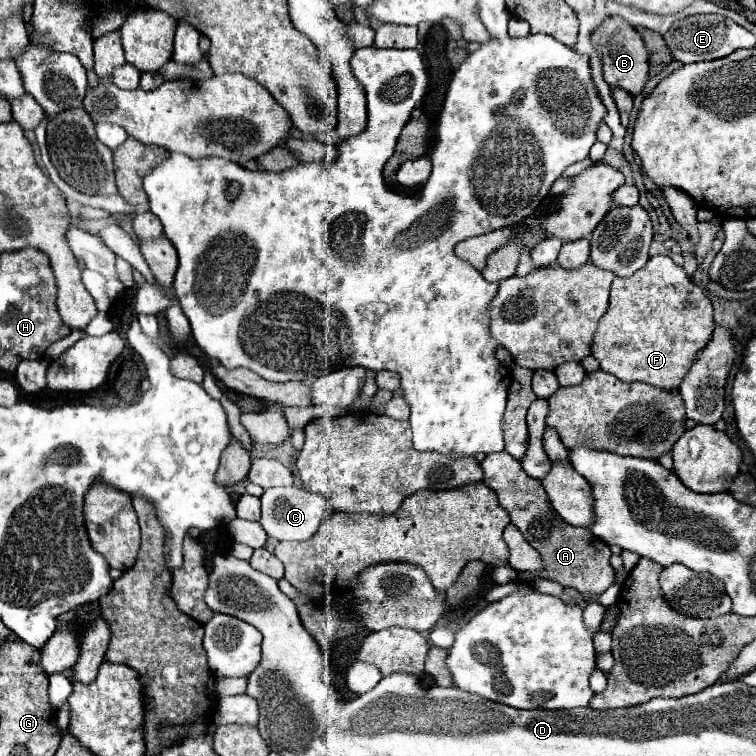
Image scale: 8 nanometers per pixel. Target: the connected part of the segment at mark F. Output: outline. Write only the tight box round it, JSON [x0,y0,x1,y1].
[592,256,712,390]

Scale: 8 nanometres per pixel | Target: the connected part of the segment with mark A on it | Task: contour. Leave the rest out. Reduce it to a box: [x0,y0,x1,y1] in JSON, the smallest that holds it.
[482,452,616,630]

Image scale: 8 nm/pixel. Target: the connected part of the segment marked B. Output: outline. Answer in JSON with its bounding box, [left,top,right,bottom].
[592,16,648,96]

